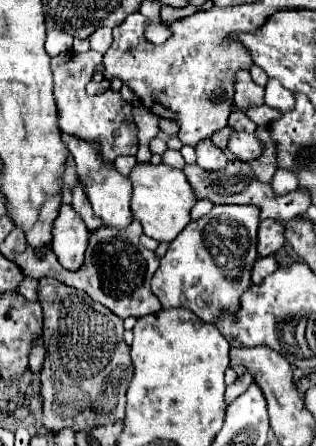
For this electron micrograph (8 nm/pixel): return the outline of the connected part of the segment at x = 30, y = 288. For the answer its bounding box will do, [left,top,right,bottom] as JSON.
[17,277,39,301]

